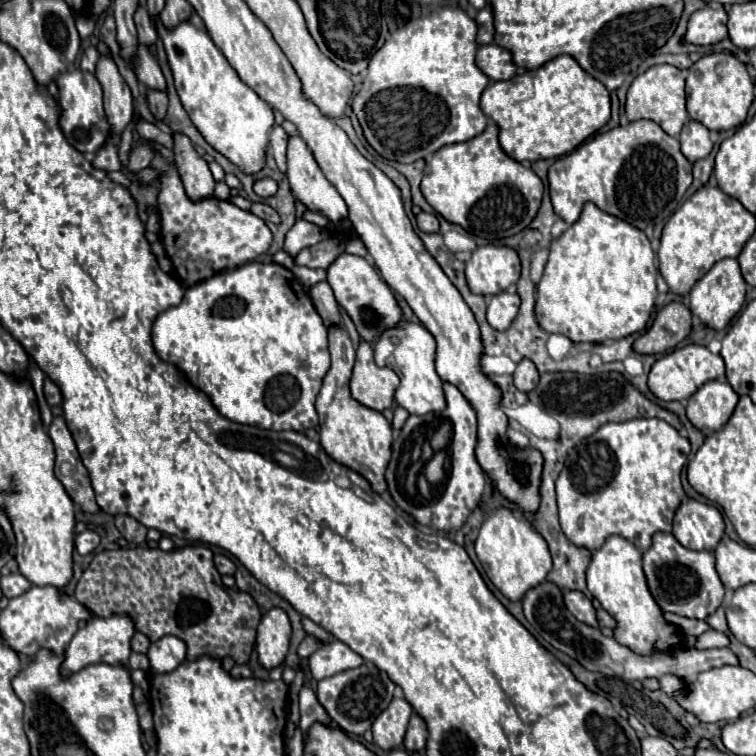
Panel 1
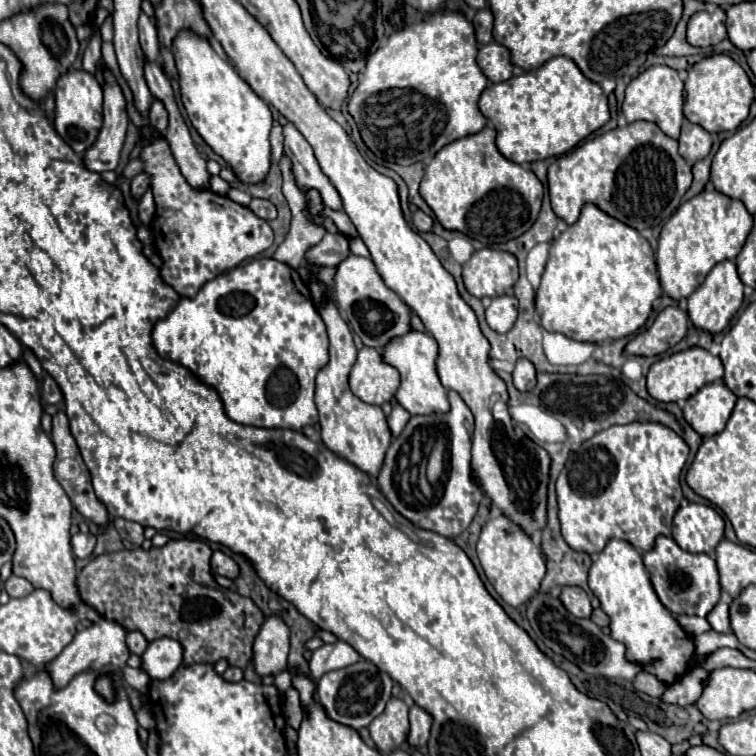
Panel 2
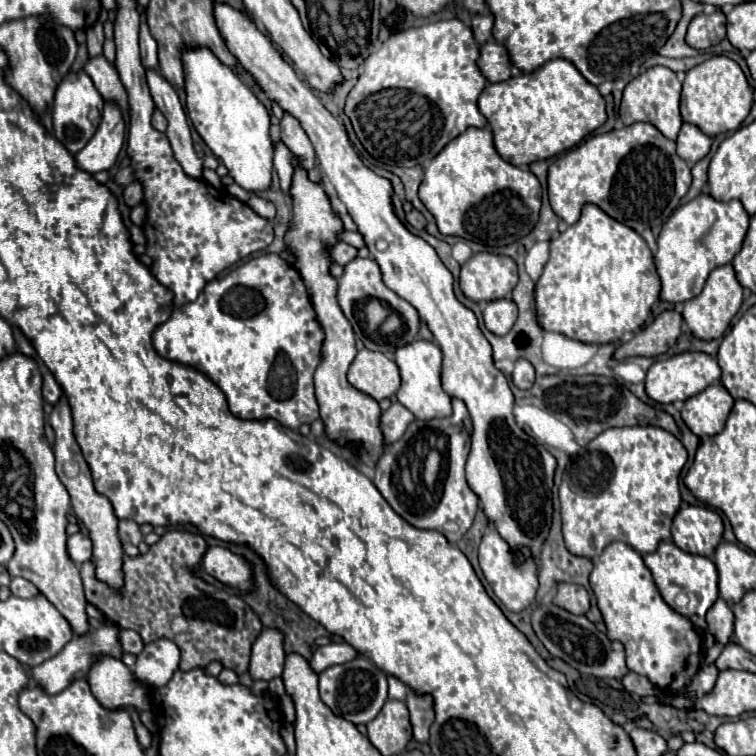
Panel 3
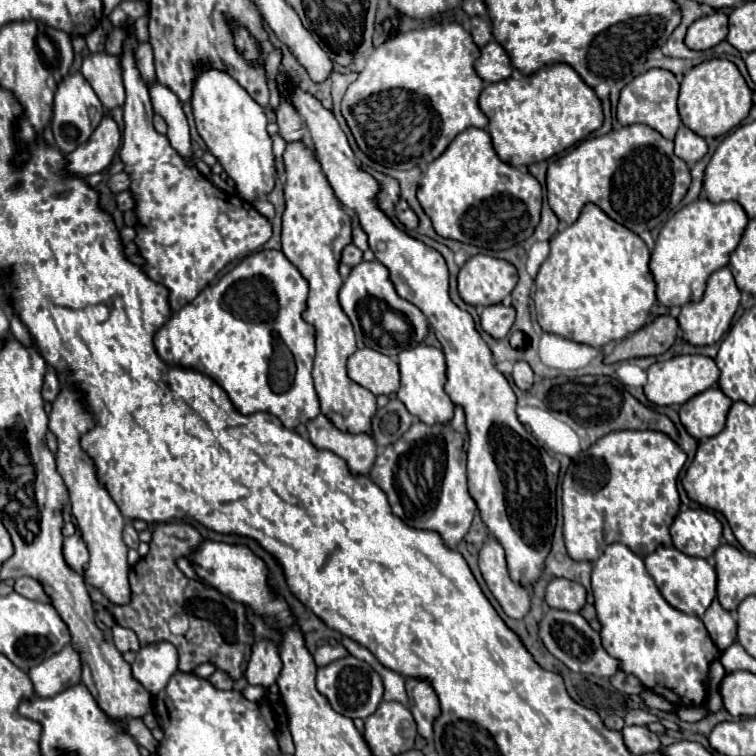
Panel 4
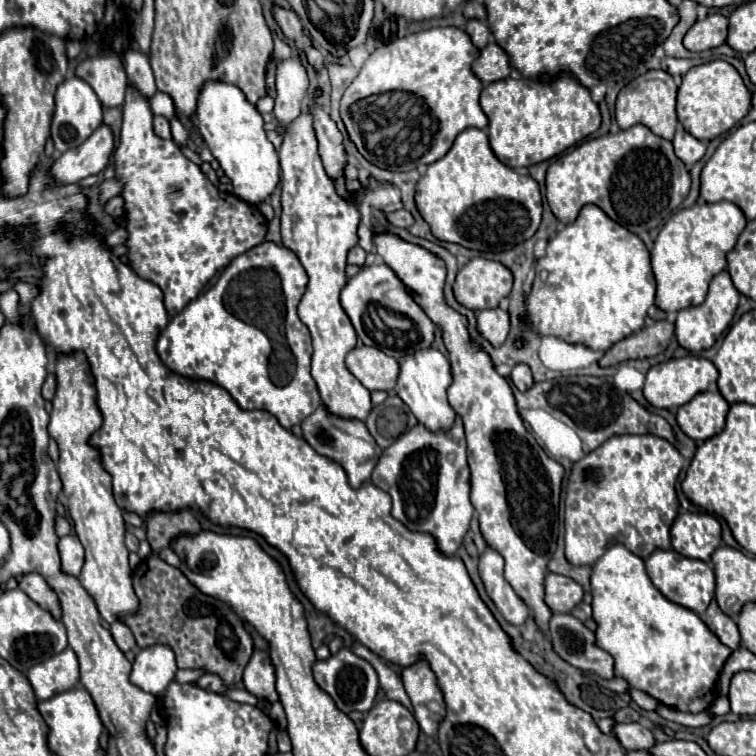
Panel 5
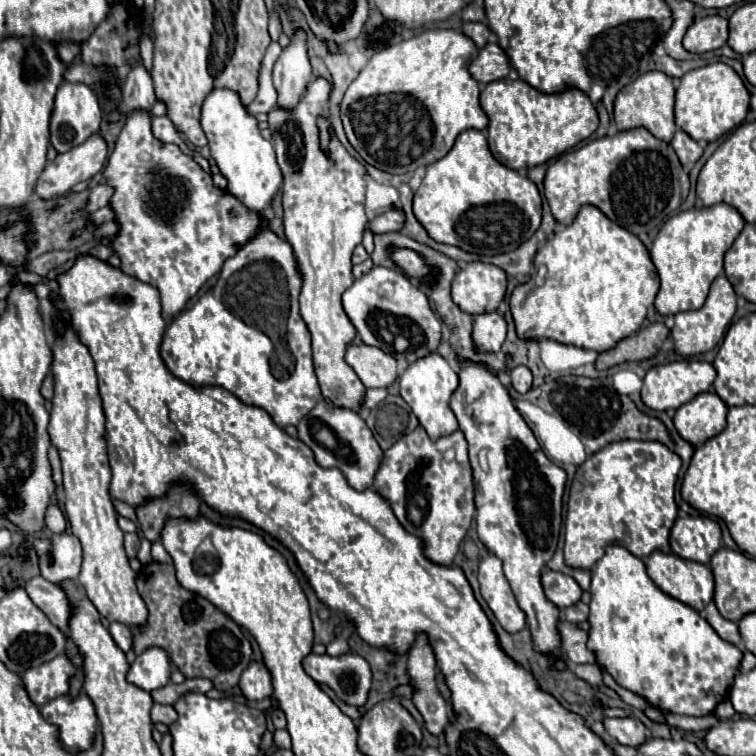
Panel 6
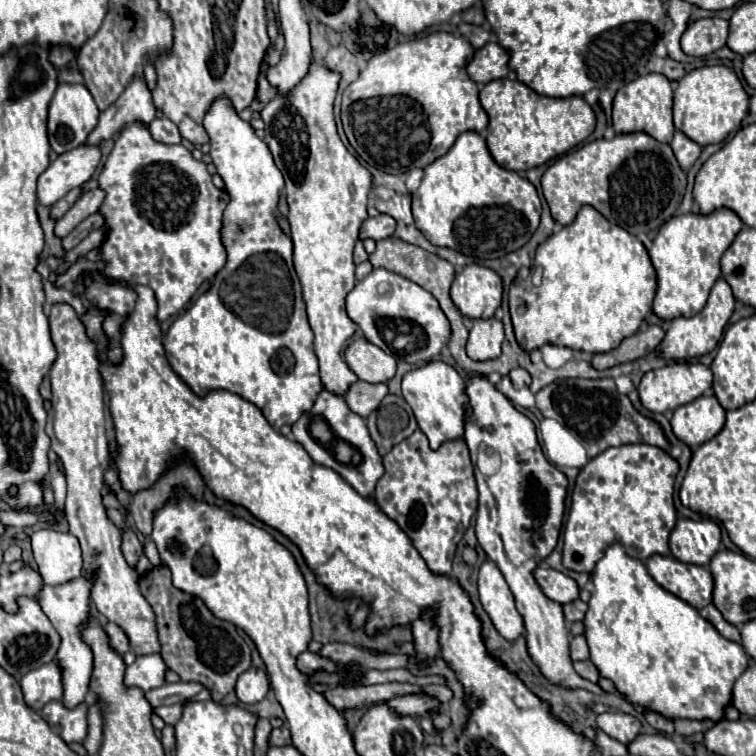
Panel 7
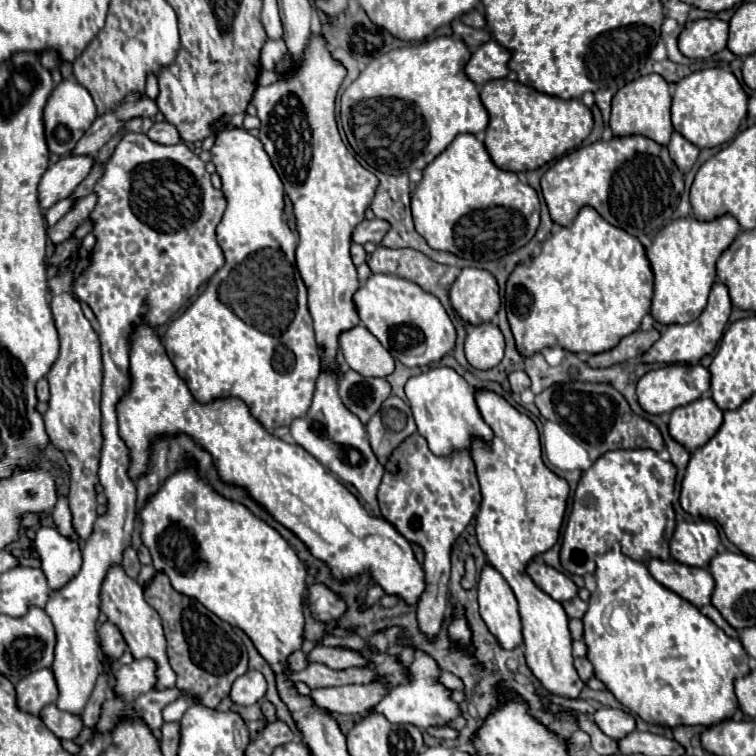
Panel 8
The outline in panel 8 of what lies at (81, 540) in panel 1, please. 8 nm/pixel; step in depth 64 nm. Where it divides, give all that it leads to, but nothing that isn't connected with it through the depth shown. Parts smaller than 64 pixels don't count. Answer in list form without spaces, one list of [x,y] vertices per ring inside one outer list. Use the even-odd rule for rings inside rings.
[[[40,526],[34,534],[34,550],[42,562],[42,572],[52,590],[62,588],[72,580],[82,566],[82,550],[72,540],[62,536],[56,528]]]

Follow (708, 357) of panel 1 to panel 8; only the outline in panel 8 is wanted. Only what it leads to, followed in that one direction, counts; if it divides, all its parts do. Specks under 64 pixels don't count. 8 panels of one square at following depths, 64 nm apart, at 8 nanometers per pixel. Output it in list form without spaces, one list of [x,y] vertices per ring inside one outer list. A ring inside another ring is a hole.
[[[670,364],[658,370],[650,370],[638,380],[638,386],[636,386],[638,402],[648,414],[672,412],[678,406],[686,406],[698,400],[708,390],[710,390],[710,372],[700,364]]]

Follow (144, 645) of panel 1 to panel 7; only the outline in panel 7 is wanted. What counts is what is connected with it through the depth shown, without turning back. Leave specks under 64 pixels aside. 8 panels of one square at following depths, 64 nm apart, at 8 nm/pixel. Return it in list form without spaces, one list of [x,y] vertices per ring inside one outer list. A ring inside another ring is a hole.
[[[108,622],[104,630],[106,630],[108,638],[110,638],[110,644],[112,644],[112,648],[114,648],[118,654],[126,654],[126,652],[130,650],[130,640],[128,640],[126,632],[124,632],[124,630],[122,630],[118,624],[114,624],[114,622]]]

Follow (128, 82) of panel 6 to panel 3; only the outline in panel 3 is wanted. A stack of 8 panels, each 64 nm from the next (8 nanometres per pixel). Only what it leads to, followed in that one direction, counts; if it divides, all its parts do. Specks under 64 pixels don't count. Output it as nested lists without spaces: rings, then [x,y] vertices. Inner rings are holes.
[[[144,14],[140,18],[140,54],[142,54],[142,64],[146,68],[158,68],[158,44],[150,34]]]

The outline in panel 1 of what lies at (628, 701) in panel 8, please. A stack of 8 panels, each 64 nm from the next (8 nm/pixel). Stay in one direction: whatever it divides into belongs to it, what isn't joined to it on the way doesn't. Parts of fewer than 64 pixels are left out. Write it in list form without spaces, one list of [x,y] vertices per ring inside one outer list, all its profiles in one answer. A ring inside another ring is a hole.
[[[610,536],[600,550],[594,552],[592,562],[586,572],[586,584],[590,594],[602,604],[602,608],[618,622],[614,638],[628,646],[636,654],[656,654],[668,652],[670,646],[682,642],[682,634],[676,626],[664,622],[662,610],[654,602],[646,578],[642,572],[642,552],[622,536]]]

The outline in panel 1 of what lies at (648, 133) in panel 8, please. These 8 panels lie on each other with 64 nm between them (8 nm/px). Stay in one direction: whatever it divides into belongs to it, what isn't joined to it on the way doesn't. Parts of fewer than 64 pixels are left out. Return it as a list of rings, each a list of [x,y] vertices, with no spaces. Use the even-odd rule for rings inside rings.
[[[658,64],[648,68],[644,74],[636,76],[628,90],[626,98],[626,116],[628,120],[654,120],[662,126],[662,130],[670,136],[678,136],[684,122],[688,120],[686,112],[686,94],[684,94],[684,78],[680,70],[672,64]]]

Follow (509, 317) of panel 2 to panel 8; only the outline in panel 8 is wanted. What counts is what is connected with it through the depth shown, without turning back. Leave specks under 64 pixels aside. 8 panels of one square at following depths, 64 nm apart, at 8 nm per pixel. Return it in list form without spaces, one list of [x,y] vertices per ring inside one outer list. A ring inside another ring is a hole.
[[[492,322],[472,326],[466,336],[464,352],[468,362],[478,370],[494,368],[504,356],[504,336]]]

